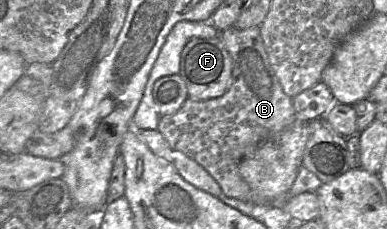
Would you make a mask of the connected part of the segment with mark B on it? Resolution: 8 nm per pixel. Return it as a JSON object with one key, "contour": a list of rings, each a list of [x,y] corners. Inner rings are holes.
{"contour":[[[233,26],[220,32],[220,37],[232,59],[232,73],[227,91],[221,97],[209,100],[193,100],[188,97],[177,113],[172,116],[160,116],[157,130],[172,148],[183,152],[208,171],[227,197],[261,205],[271,204],[273,202],[252,191],[241,177],[239,165],[262,142],[280,133],[295,121],[298,116],[293,107],[293,99],[283,91],[271,67],[261,39],[260,26],[243,30]]]}

